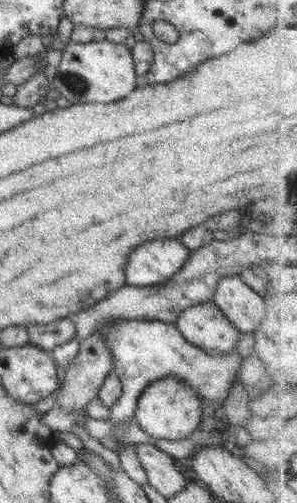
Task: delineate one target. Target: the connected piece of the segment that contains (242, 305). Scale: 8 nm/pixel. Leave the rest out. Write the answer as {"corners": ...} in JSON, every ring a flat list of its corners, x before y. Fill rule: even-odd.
{"corners":[[239,274,219,278,211,301,243,334,245,340,260,324,265,314,263,297,245,285]]}

